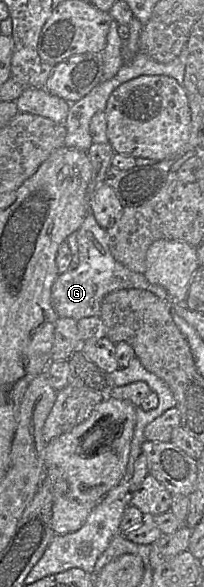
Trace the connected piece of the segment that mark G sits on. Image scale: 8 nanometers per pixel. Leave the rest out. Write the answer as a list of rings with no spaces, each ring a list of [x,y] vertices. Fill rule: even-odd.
[[[90,211],[76,234],[78,243],[77,267],[59,273],[51,288],[51,304],[59,317],[72,318],[76,321],[85,317],[100,317],[103,298],[108,293],[120,289],[148,290],[160,299],[170,300],[163,287],[149,283],[143,274],[130,271],[113,258],[109,251],[107,231],[99,226]],[[95,236],[102,246],[101,253],[93,245]]]

